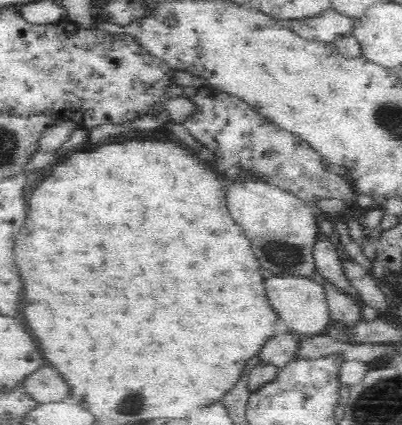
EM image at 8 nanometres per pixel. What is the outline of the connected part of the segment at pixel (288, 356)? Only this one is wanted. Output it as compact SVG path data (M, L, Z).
M281 330L269 343L265 343L265 347L261 347L259 361L264 365L273 365L277 369L285 367L295 359L299 349L299 338L289 331Z

